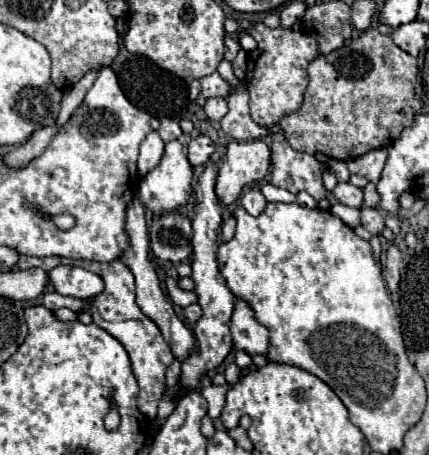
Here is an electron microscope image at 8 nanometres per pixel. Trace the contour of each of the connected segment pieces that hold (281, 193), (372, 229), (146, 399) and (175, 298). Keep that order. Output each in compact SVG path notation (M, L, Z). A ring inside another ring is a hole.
M261 183L261 193L267 197L267 201L283 201L283 203L293 203L295 201L295 195L281 189L281 187L275 187L273 183Z
M363 207L361 209L361 225L371 233L371 235L381 235L381 231L385 229L385 217L379 209L371 209L371 207Z
M21 255L17 267L19 269L31 269L31 267L41 267L41 269L53 269L57 265L79 265L83 269L89 269L97 275L101 275L105 289L101 291L101 295L93 297L93 301L89 303L89 313L93 317L93 323L103 327L109 335L113 335L121 345L125 345L125 351L131 357L131 367L135 373L135 379L139 383L139 397L137 397L137 405L139 411L143 415L147 415L149 419L155 419L157 415L157 403L161 401L163 393L165 393L165 371L167 367L175 361L167 341L163 339L159 327L147 317L143 315L143 311L137 307L135 303L135 277L129 271L129 267L125 267L125 263L121 263L121 259L115 259L111 263L95 263L95 261L75 261L75 259L63 259L63 257L49 257L49 259L39 259L39 257L29 257L29 255Z
M167 277L165 285L167 285L167 293L169 293L169 299L173 301L173 305L187 307L187 305L191 305L191 303L195 303L195 301L197 301L195 293L193 293L193 291L185 291L185 289L181 289L181 287L177 285L177 281L175 281L175 279Z

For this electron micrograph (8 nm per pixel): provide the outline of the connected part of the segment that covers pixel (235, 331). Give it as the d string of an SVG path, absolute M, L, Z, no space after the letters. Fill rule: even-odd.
M235 297L233 301L233 315L231 315L231 335L235 349L243 349L249 355L261 353L267 355L269 347L269 331L265 325L257 321L253 309L243 299Z

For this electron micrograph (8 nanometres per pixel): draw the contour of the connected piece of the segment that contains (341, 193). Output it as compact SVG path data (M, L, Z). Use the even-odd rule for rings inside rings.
M339 183L333 189L333 195L343 205L349 205L349 207L355 207L355 209L361 209L361 205L363 205L363 189L359 189L351 183Z

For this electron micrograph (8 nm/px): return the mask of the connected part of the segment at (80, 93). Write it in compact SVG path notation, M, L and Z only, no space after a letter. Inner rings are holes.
M89 71L89 73L87 73L79 83L75 83L71 89L67 89L67 91L65 91L57 125L63 125L63 123L65 123L65 121L75 113L75 109L81 105L83 97L85 97L85 93L87 93L87 91L89 91L89 87L93 85L95 77L97 77L97 71Z

